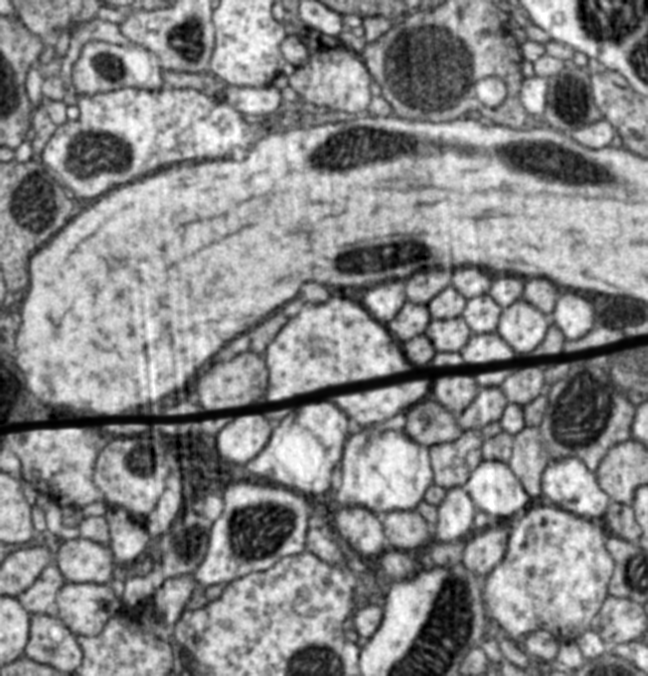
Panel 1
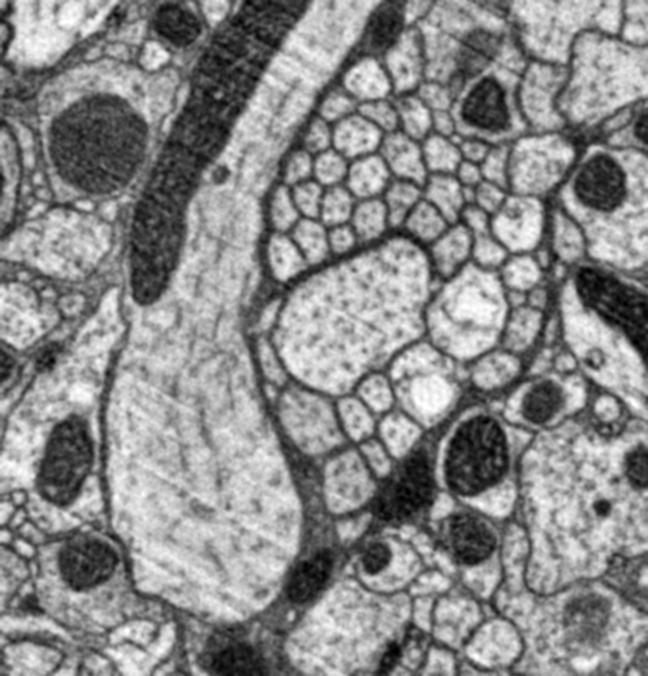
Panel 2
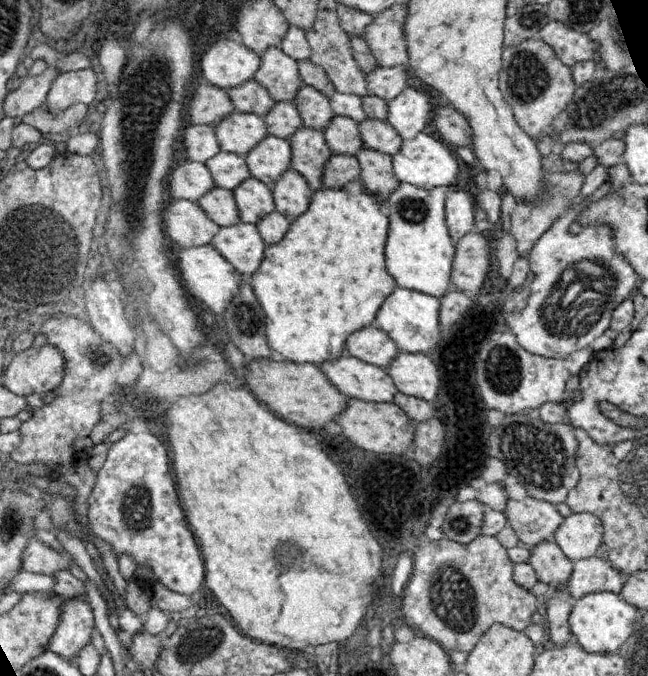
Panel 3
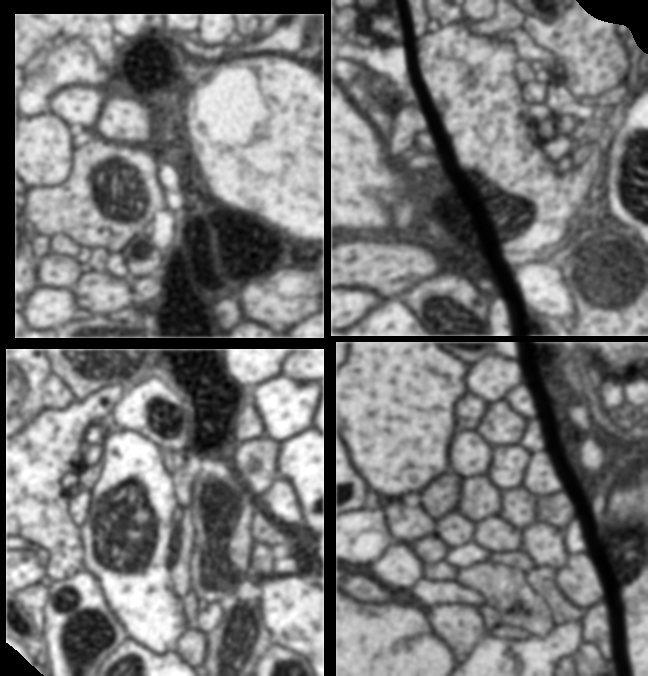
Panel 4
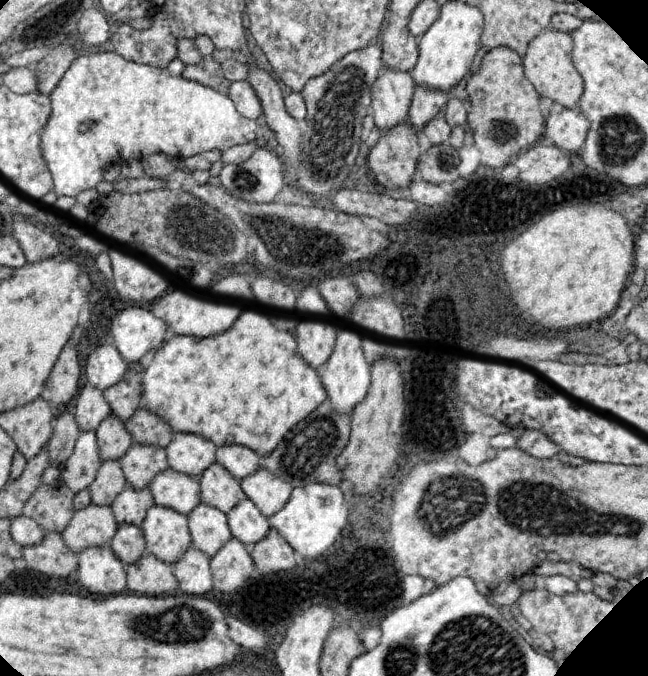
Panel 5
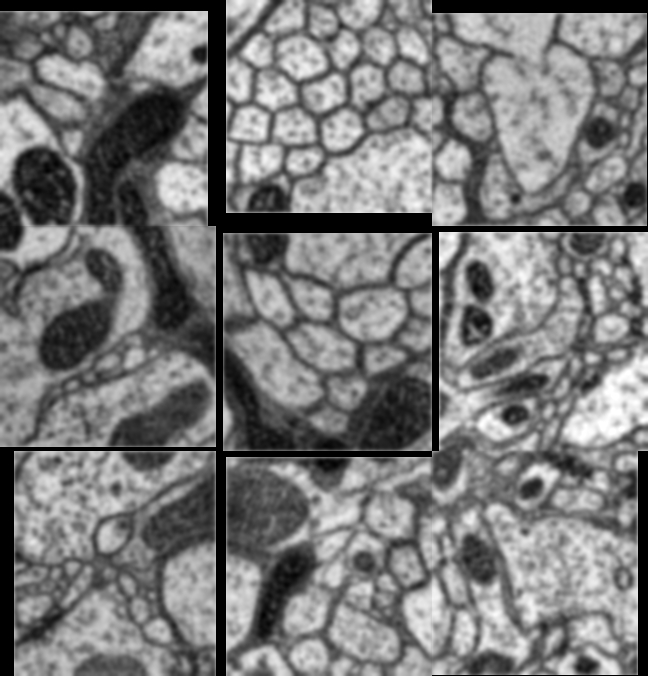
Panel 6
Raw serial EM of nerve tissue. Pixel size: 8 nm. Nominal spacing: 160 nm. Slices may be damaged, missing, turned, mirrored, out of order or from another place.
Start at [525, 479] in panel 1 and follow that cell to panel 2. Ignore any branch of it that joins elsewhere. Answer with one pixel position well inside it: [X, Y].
[494, 169]

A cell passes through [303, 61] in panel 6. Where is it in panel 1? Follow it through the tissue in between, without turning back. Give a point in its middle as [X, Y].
[521, 325]

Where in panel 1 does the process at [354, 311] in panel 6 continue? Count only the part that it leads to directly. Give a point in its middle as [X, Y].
[303, 447]

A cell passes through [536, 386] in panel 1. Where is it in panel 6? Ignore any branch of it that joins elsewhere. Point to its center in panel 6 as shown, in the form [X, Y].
[378, 45]

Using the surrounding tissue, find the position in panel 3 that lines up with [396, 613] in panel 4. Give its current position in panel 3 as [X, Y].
[419, 76]

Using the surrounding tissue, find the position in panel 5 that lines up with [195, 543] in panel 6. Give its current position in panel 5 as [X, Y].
[566, 300]

